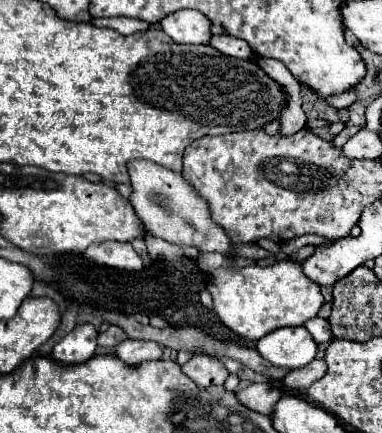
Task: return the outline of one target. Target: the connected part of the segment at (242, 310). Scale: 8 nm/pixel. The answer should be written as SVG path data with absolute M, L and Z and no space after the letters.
M277 262L273 266L251 264L243 268L225 264L211 274L207 290L213 296L213 310L217 318L229 330L247 340L259 340L283 326L303 326L307 320L315 318L323 306L319 286L303 274L297 262Z

